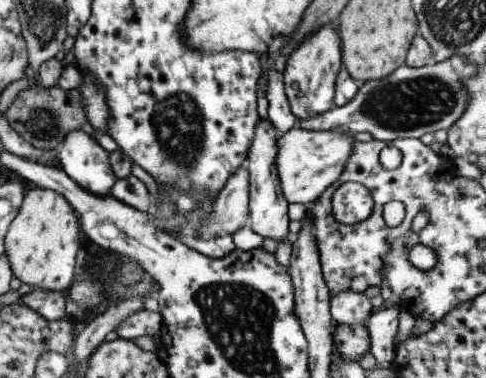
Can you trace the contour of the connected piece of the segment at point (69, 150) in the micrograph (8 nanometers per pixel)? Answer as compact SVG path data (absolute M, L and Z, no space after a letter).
M72 130L67 133L56 149L57 166L71 178L81 190L87 190L95 196L109 197L110 189L118 179L113 174L105 151L93 137L82 130Z

